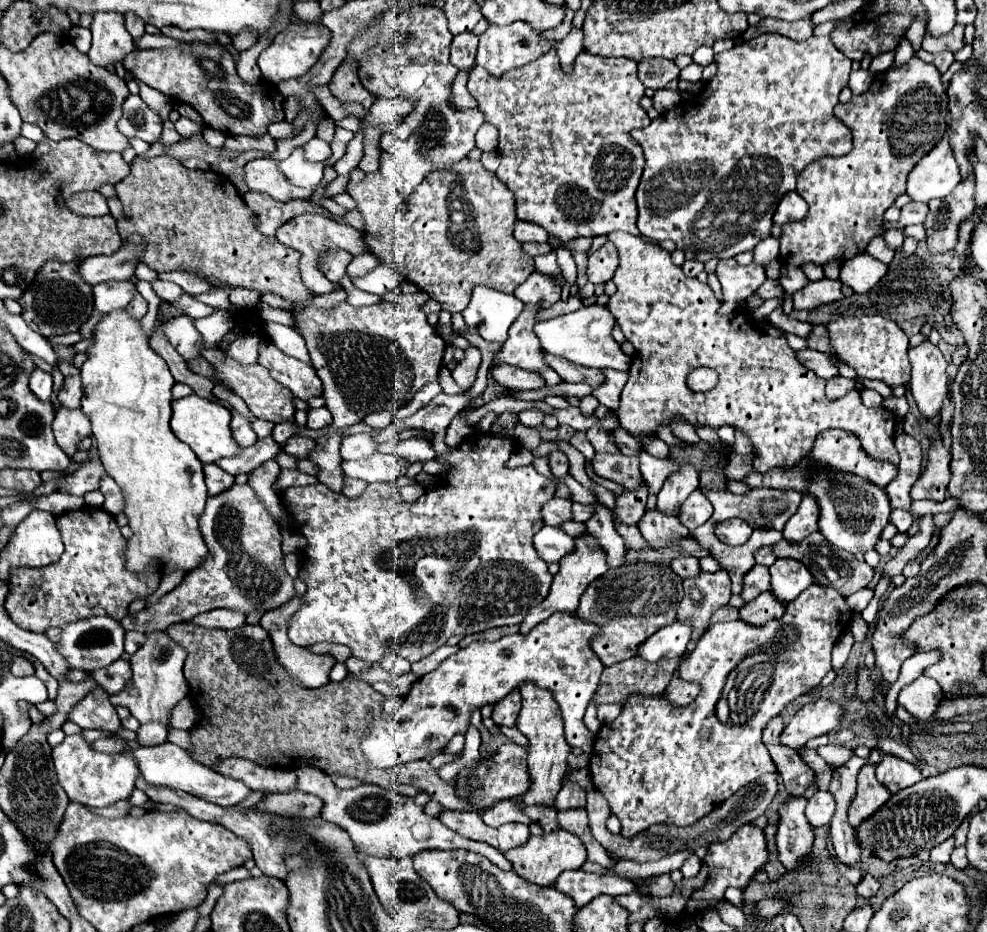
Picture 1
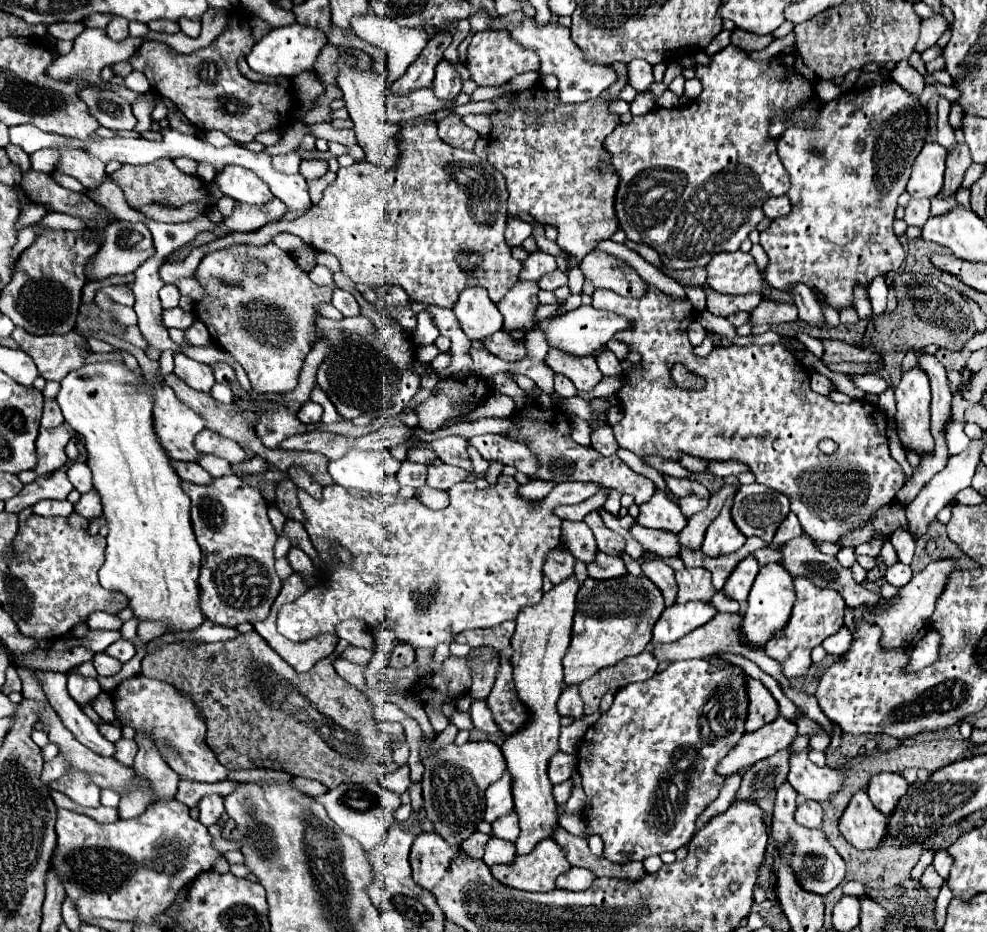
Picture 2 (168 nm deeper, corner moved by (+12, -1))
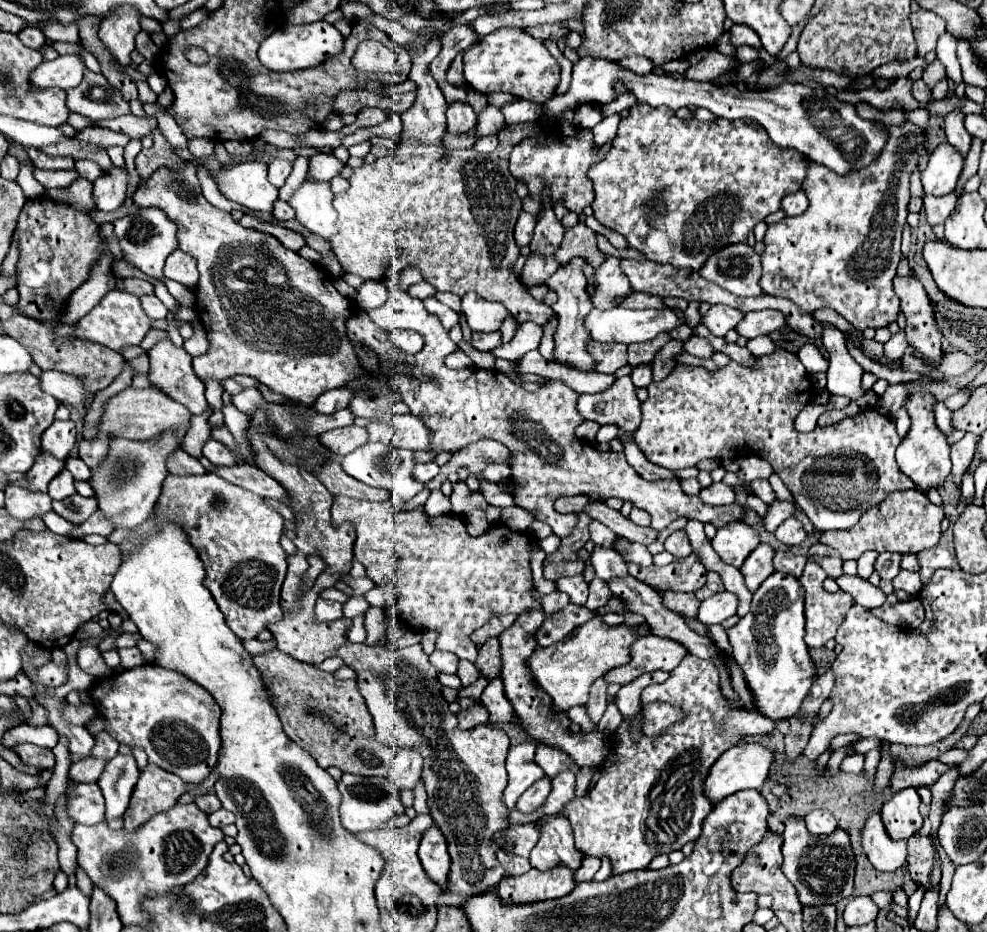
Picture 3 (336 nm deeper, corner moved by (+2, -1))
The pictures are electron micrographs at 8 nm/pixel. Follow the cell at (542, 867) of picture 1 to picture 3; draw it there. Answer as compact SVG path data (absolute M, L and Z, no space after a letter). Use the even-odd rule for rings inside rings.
M564 866L558 870L530 870L522 876L504 878L498 886L498 896L506 904L530 904L540 900L554 900L570 894L576 886L574 874Z

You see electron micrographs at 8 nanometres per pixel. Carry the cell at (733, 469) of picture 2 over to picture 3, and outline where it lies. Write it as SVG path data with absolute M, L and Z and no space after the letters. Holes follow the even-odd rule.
M772 473L768 478L776 497L782 501L793 502L793 496L791 492L788 490L786 485L782 482L781 478L776 473Z

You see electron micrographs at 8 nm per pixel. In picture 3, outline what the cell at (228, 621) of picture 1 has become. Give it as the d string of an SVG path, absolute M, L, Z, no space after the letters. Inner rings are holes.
M120 634L114 638L114 646L120 650L120 648L130 648L130 646L136 646L136 640L140 638L140 634Z

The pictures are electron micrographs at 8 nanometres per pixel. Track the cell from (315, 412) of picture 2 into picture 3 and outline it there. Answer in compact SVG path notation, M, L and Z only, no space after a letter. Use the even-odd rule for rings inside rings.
M334 388L334 390L326 390L324 394L318 396L318 400L314 402L314 410L318 414L334 414L336 410L342 410L350 404L354 392L350 388Z

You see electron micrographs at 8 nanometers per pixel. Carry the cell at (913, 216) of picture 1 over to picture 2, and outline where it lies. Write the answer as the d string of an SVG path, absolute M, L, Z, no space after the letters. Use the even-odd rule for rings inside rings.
M910 200L904 210L904 222L908 226L924 226L930 218L930 200Z

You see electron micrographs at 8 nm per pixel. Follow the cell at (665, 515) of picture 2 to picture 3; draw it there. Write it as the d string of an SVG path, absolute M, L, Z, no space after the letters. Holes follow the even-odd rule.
M676 530L672 536L666 538L666 550L674 556L674 558L688 558L692 548L690 548L690 542L684 534L684 530Z

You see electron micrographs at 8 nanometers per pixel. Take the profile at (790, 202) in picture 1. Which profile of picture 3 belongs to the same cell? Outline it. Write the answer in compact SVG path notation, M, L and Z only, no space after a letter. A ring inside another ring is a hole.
M802 190L794 192L794 194L788 194L784 200L782 200L782 210L788 214L788 216L798 216L798 214L804 214L808 208L808 198Z

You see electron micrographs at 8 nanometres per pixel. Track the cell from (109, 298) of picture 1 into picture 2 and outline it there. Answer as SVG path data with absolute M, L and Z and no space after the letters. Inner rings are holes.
M122 284L122 286L104 286L100 288L100 292L104 292L106 296L110 296L114 302L124 304L124 306L134 306L134 294L132 288Z

